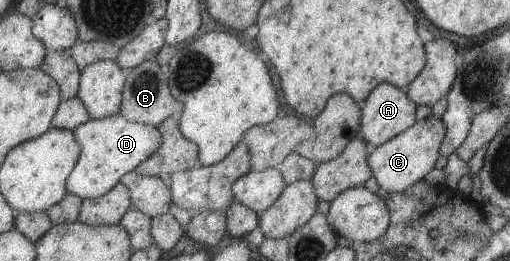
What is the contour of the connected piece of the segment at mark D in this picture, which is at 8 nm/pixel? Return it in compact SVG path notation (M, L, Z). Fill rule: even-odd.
M121 114L86 121L72 129L75 141L80 147L77 161L65 180L66 191L80 198L98 198L107 193L127 172L147 159L161 143L161 136L155 126L130 122Z

